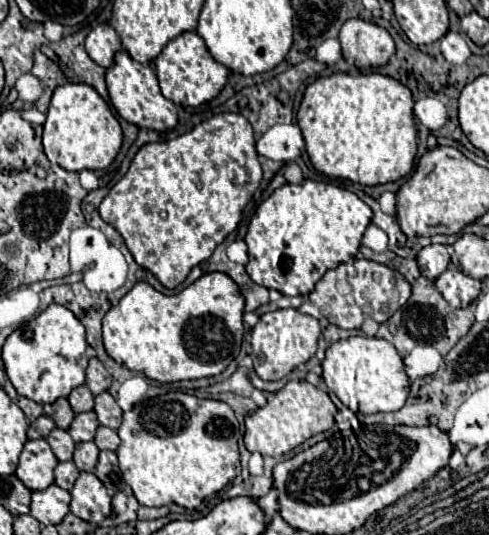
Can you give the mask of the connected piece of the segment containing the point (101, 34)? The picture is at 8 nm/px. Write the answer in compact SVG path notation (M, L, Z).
M98 24L88 36L86 36L86 52L88 56L108 68L114 64L114 54L120 50L120 38L116 30L110 24Z

